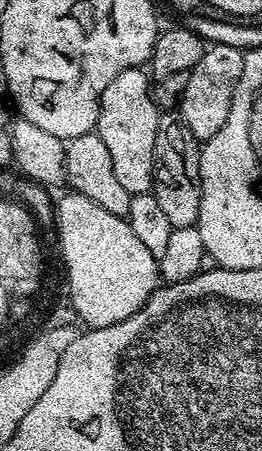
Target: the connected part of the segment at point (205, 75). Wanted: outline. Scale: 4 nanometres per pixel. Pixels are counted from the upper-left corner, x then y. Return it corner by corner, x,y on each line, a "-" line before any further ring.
211,44
190,70
189,84
177,110
185,124
189,124
189,132
193,132
195,138
206,140
221,129
221,124
225,124
225,119
229,117
229,104
233,104
233,88
237,88
237,80
241,76
243,55
244,51
229,48
229,44

